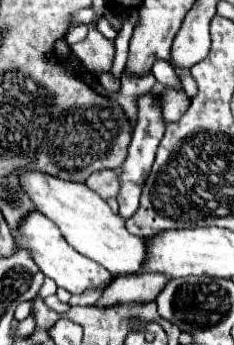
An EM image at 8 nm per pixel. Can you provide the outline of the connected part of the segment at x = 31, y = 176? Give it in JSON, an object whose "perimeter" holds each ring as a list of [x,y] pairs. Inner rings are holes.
{"perimeter":[[[25,169],[19,173],[19,185],[37,205],[37,211],[59,227],[65,241],[73,249],[101,263],[113,277],[133,275],[139,271],[139,265],[145,259],[145,241],[137,235],[131,235],[125,229],[125,219],[115,215],[111,207],[101,197],[97,197],[97,193],[87,189],[83,183],[65,181],[41,171]]]}

